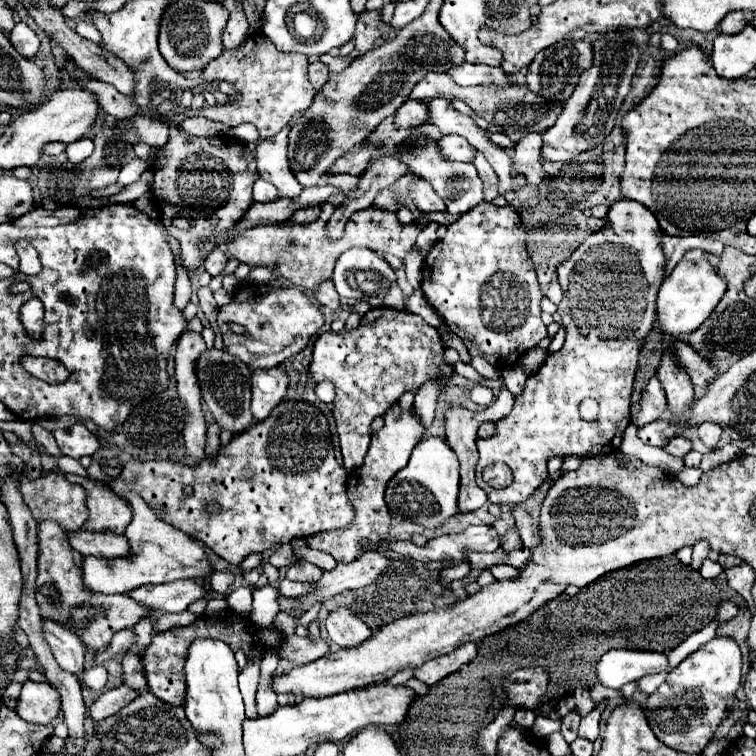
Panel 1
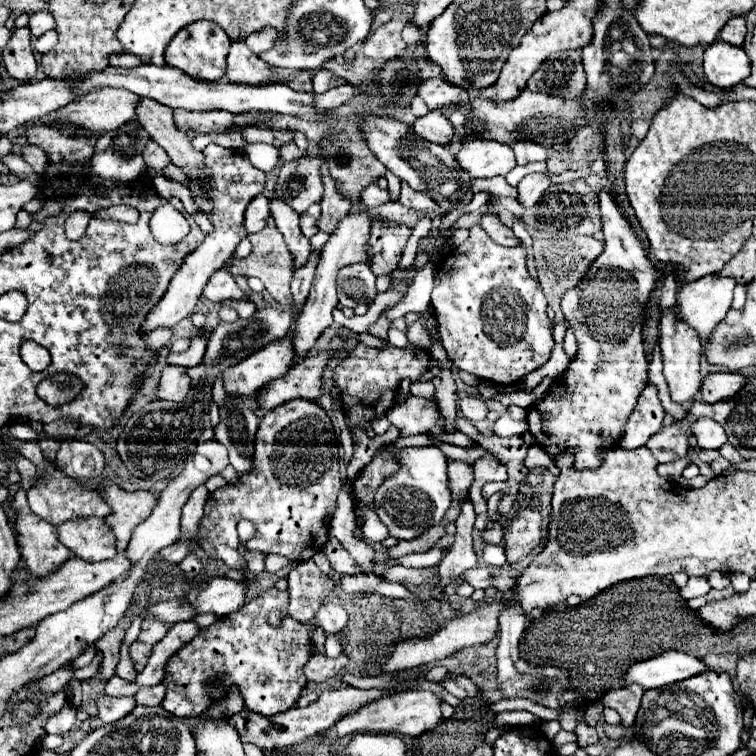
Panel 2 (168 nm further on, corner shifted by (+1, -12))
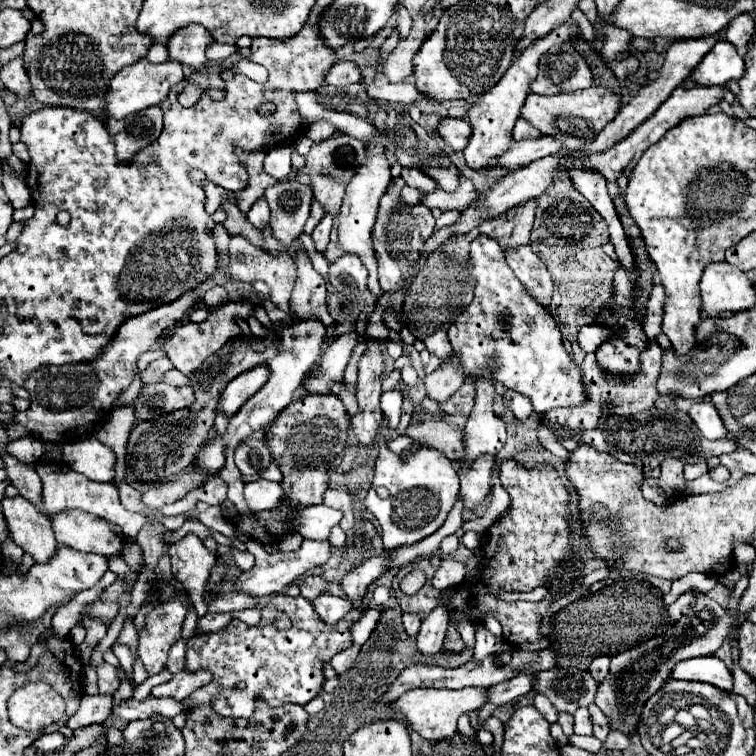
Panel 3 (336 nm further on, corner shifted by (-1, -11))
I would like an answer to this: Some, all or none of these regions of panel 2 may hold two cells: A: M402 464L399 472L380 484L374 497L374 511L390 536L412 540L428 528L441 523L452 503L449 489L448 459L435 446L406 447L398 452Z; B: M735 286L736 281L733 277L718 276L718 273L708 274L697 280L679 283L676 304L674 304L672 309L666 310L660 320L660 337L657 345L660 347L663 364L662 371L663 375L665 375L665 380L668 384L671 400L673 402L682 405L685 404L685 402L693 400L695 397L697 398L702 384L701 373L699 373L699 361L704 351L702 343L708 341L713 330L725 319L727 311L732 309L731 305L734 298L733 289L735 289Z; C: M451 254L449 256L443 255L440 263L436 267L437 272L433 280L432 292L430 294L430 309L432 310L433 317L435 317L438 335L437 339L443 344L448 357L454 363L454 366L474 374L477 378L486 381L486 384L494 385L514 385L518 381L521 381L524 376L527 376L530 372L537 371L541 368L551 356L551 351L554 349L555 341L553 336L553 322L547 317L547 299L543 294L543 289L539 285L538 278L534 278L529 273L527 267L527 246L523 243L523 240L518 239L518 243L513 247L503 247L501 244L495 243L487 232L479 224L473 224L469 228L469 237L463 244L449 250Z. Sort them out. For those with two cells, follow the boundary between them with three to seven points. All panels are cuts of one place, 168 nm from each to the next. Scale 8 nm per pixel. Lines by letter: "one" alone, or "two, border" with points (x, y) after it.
A: one
B: two, border (672, 308), (673, 313), (703, 341)
C: one

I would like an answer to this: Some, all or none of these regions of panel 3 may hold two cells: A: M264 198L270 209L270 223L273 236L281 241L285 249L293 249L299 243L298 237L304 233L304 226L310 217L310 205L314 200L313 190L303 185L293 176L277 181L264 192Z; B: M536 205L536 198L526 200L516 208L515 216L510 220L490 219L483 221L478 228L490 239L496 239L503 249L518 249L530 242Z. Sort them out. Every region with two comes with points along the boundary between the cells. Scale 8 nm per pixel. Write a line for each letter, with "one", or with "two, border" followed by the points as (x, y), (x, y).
A: one
B: one

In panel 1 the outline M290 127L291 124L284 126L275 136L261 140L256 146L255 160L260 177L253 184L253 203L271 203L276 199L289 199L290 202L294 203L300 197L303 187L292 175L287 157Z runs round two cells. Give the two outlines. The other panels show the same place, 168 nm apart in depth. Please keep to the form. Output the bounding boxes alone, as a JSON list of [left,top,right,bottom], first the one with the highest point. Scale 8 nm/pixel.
[[255,124,302,203],[252,177,278,203]]

